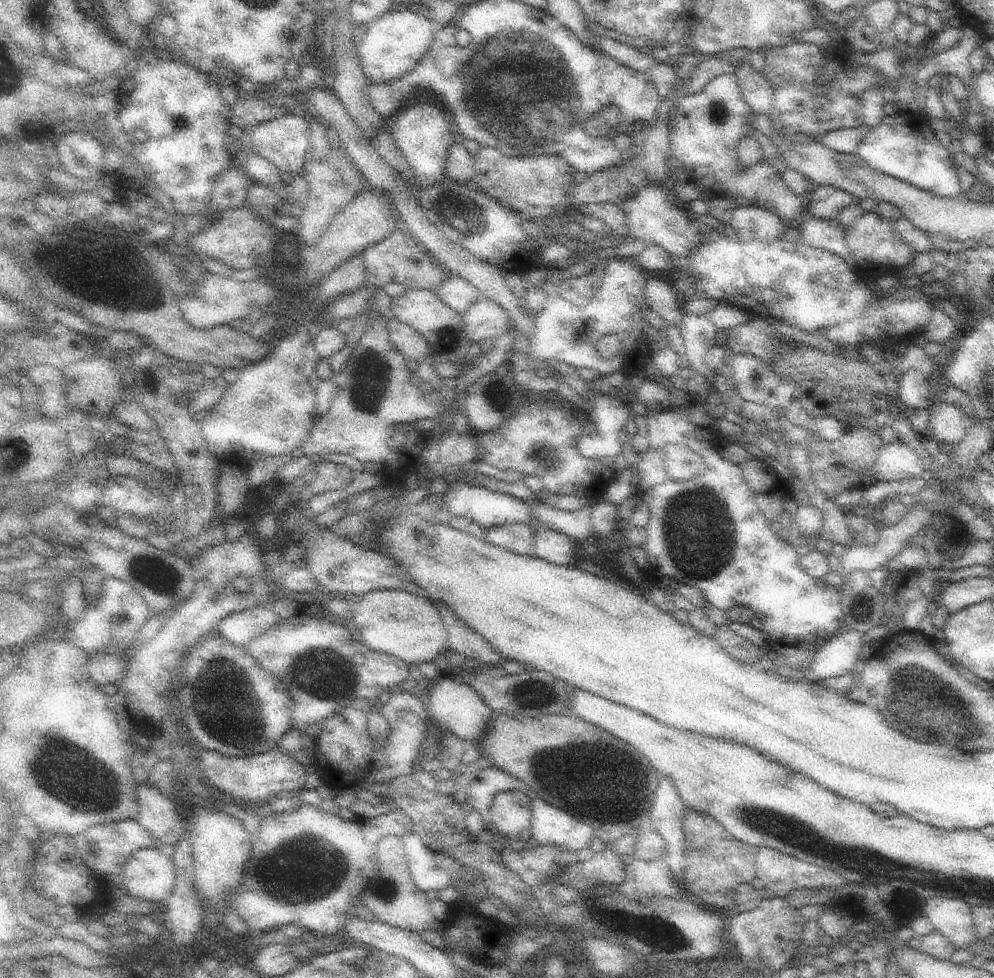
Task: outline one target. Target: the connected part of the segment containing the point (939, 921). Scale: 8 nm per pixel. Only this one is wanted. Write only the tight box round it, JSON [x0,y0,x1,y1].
[923,897,978,950]

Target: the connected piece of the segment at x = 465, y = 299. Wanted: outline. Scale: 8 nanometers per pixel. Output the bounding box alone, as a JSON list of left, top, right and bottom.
[437,274,482,317]

